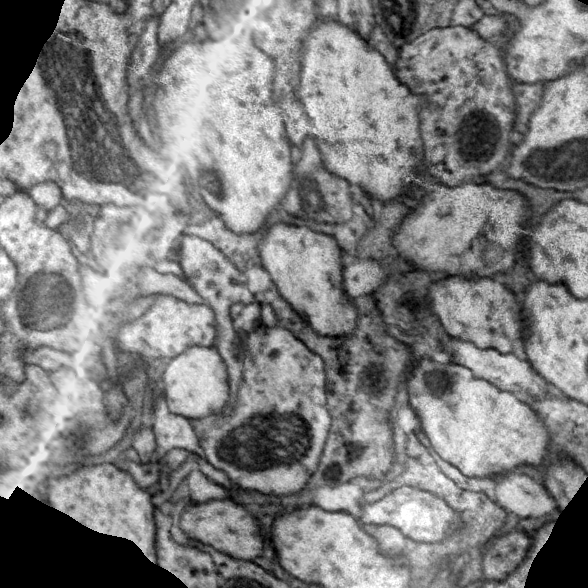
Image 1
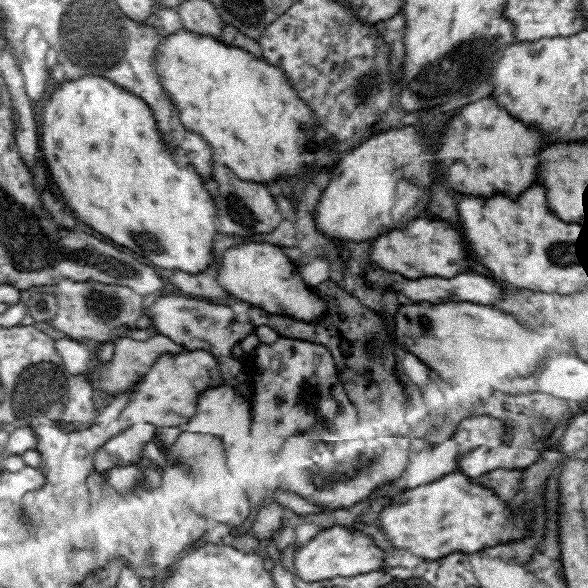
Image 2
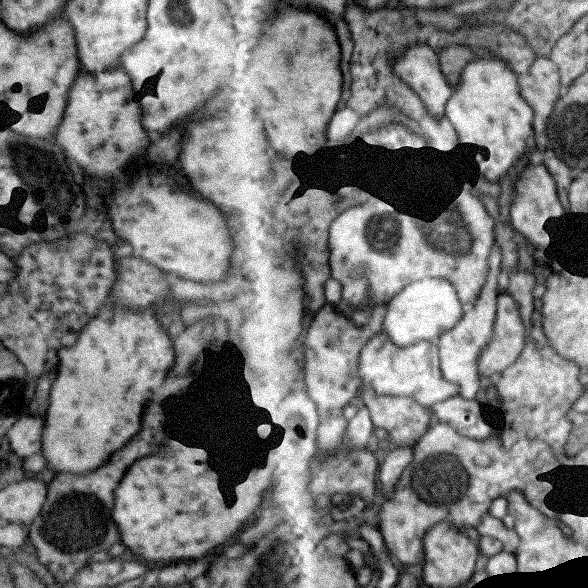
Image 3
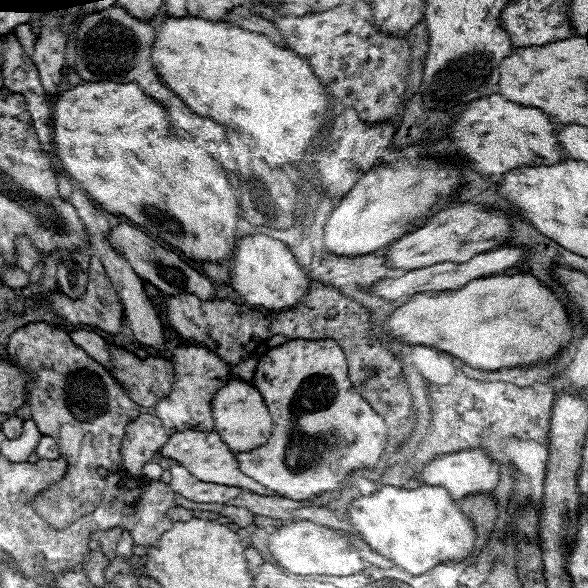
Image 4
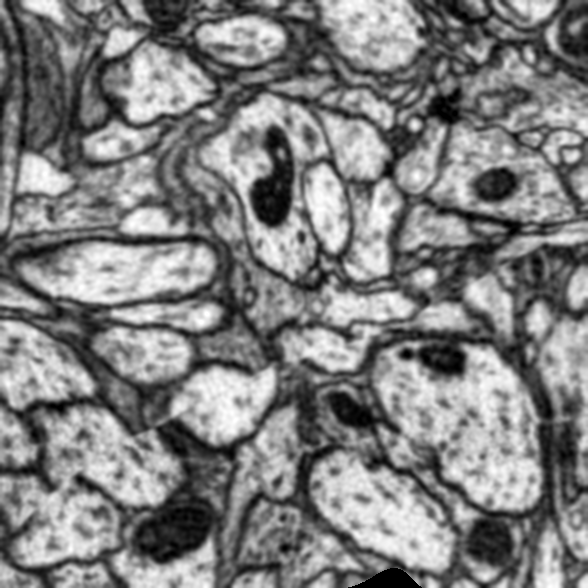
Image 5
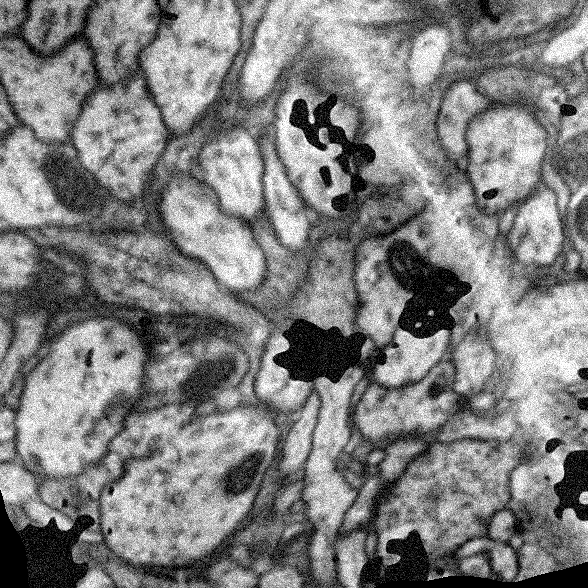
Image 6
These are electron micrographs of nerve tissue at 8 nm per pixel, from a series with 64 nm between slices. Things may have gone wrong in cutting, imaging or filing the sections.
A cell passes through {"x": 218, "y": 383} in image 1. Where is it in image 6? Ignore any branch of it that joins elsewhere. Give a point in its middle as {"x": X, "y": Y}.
{"x": 418, "y": 344}

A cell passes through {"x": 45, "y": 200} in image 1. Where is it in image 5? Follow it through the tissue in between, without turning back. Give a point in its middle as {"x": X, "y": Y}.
{"x": 581, "y": 285}

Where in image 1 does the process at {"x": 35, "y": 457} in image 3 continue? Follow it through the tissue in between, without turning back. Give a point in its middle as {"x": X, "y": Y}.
{"x": 326, "y": 10}

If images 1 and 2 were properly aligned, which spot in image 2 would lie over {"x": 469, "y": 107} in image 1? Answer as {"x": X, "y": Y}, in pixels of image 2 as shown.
{"x": 348, "y": 64}

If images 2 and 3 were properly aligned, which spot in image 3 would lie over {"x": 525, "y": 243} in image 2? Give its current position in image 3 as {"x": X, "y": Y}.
{"x": 177, "y": 54}

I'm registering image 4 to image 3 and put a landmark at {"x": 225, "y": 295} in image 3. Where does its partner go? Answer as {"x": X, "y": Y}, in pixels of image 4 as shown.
{"x": 317, "y": 237}

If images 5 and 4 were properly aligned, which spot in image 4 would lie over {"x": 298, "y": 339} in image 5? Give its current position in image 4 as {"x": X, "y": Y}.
{"x": 275, "y": 289}

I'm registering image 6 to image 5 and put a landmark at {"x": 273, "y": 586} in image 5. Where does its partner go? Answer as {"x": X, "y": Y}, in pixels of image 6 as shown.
{"x": 9, "y": 279}

